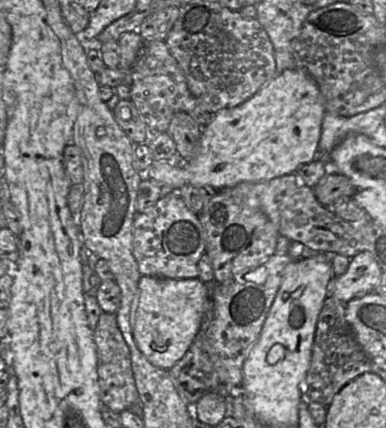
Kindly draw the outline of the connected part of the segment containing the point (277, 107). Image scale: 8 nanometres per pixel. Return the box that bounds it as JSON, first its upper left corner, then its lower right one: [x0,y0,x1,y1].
[143,68,325,191]

